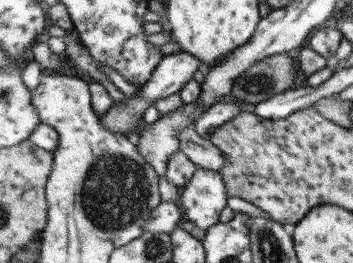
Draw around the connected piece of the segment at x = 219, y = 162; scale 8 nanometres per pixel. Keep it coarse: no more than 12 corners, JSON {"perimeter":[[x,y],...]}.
{"perimeter":[[180,131],[180,149],[200,169],[218,172],[222,150],[197,133]]}

